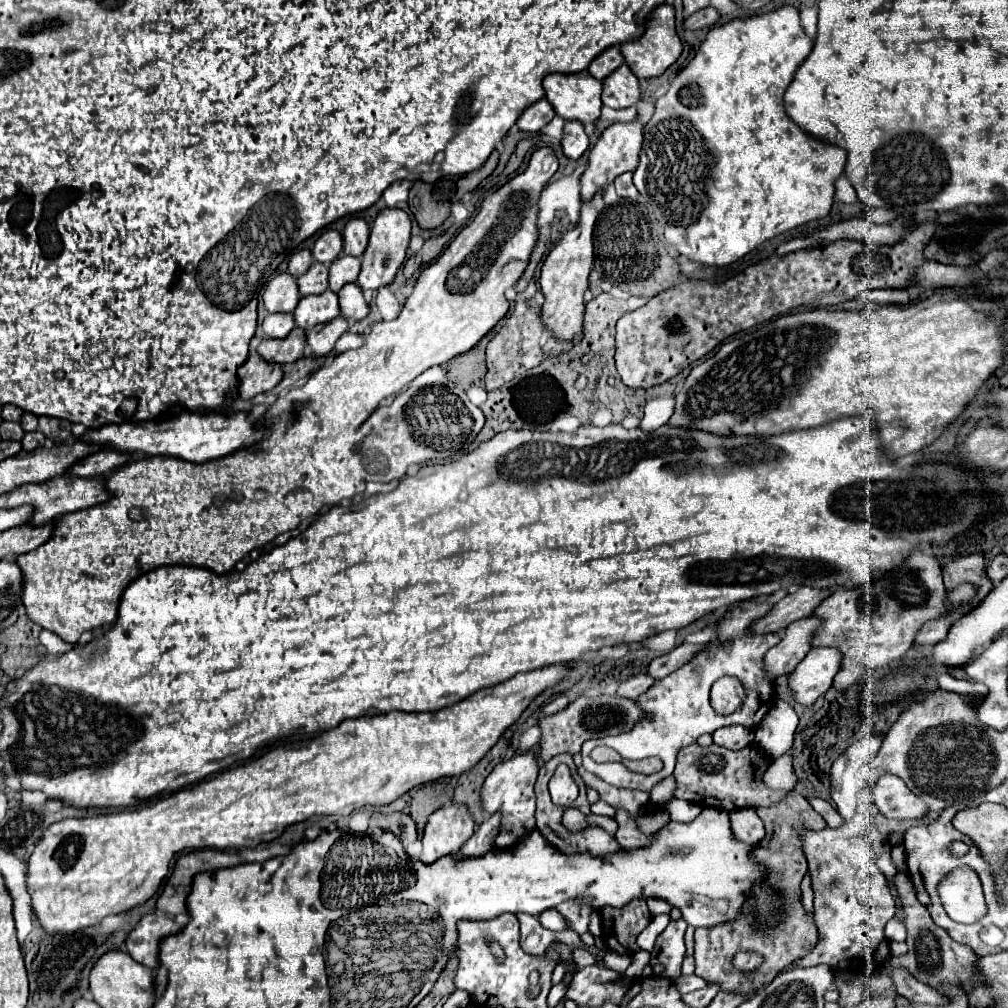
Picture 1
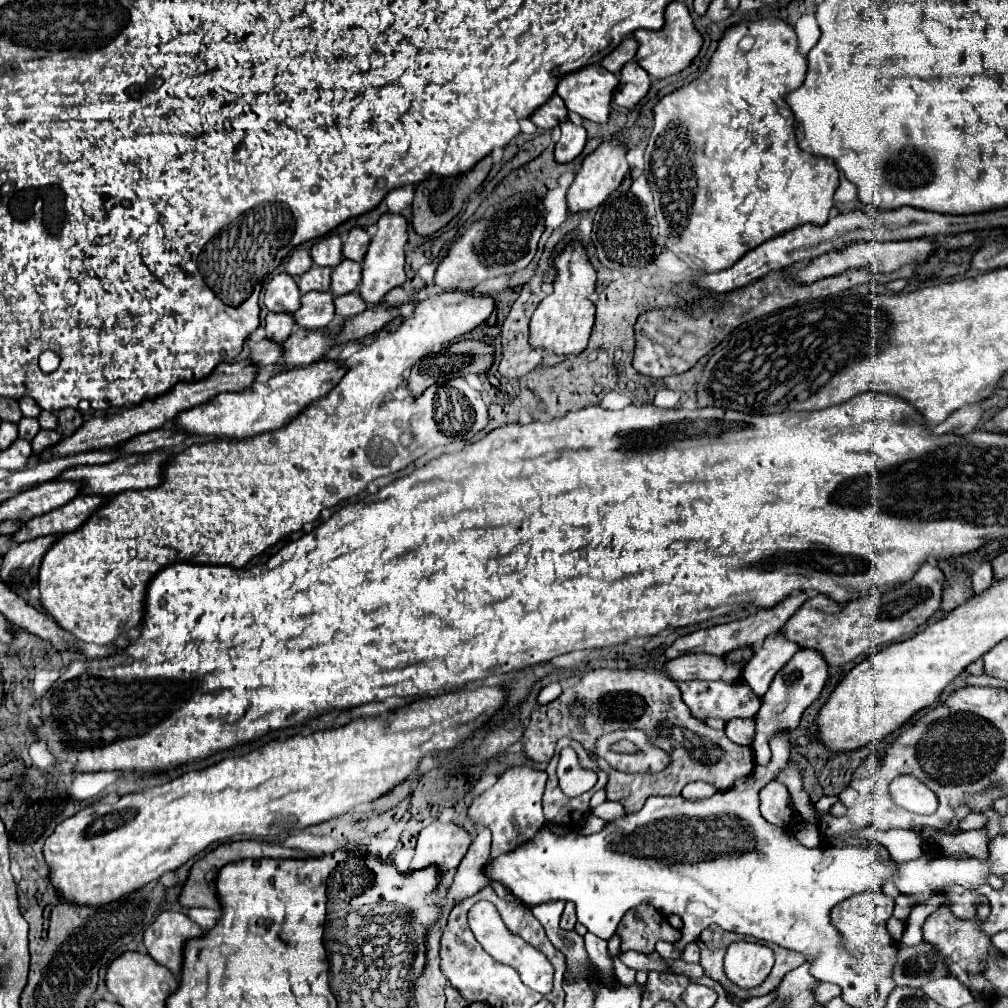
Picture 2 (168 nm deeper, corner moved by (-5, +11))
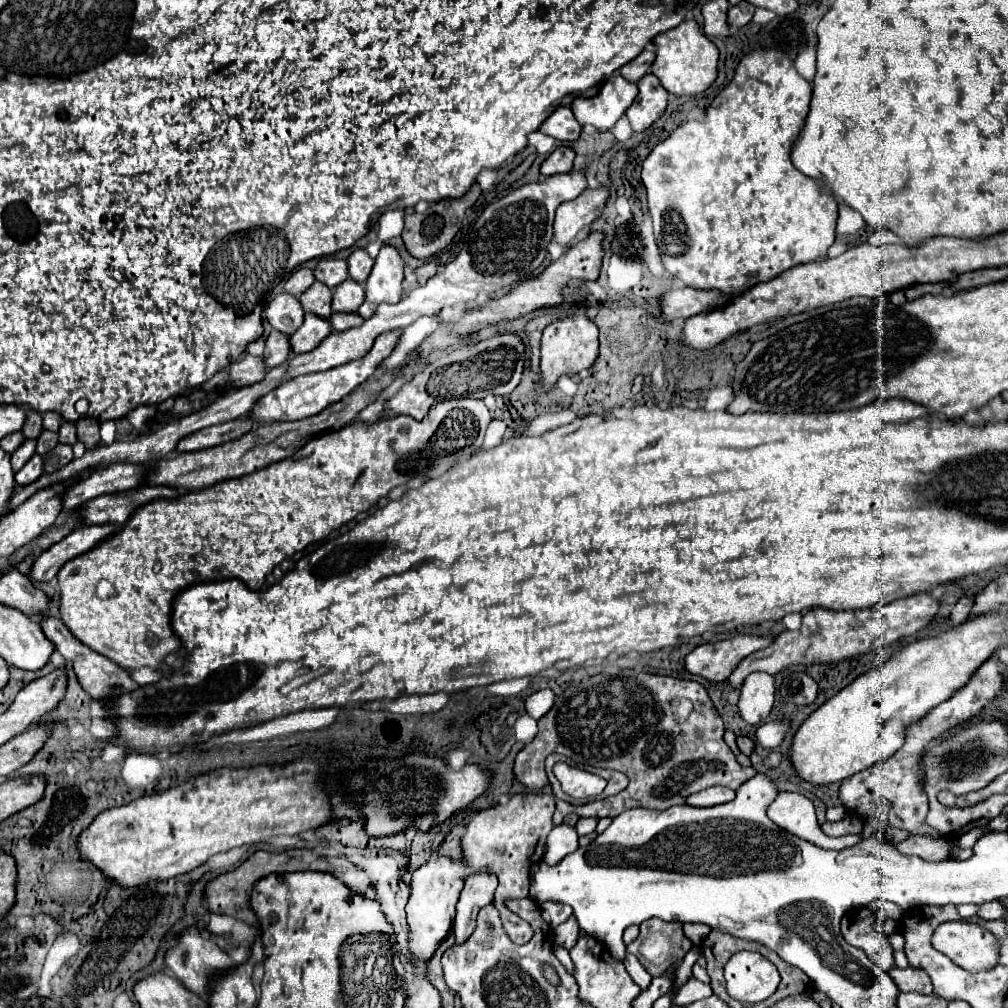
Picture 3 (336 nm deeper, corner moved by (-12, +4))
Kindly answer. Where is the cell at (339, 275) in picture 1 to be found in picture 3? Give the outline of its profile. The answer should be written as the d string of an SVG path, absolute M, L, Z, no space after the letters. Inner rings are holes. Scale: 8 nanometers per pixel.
M347 279L333 289L335 313L355 313L363 301L365 301L365 289L353 279Z

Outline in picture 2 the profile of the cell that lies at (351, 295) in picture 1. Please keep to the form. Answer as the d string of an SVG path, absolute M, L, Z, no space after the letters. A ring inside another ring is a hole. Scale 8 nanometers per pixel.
M358 292L344 294L344 296L336 298L334 306L336 306L336 316L340 316L340 318L350 318L350 316L356 316L366 310L366 304L360 302Z

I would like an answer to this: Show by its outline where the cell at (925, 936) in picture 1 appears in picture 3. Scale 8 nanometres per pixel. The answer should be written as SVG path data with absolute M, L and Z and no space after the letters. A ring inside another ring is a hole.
M893 969L889 975L899 987L899 991L917 991L923 995L933 993L931 977L923 969Z

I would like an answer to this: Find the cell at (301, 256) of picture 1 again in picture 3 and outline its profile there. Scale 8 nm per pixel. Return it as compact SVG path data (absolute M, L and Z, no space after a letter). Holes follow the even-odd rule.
M301 267L301 269L293 271L291 277L287 279L287 283L285 283L285 291L291 293L291 295L295 295L295 297L299 297L307 287L313 285L313 281L315 281L313 271L307 269L307 267Z

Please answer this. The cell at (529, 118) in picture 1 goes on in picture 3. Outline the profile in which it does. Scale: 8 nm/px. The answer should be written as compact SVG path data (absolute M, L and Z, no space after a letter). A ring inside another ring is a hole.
M559 107L555 113L551 113L545 119L545 123L539 127L539 131L555 137L559 141L575 141L581 133L581 125L569 107Z

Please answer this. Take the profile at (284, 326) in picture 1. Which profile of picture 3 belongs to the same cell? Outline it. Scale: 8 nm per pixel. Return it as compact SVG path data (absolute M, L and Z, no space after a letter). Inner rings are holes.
M273 329L267 337L267 341L265 341L265 353L263 353L263 359L265 359L267 367L271 369L271 367L277 367L277 365L285 363L289 353L291 353L289 335Z

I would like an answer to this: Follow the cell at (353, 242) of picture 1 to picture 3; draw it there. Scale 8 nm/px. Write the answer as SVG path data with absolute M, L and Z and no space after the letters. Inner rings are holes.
M355 249L349 255L347 263L349 263L349 275L359 283L363 283L373 269L373 259L369 257L369 253L365 249Z

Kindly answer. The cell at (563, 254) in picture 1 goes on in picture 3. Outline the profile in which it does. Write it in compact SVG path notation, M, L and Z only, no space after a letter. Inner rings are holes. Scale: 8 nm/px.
M577 301L573 305L573 313L565 319L553 321L543 329L541 337L541 381L543 389L553 387L559 375L571 375L579 373L583 369L589 369L599 353L599 329L593 323L593 319L587 315L587 305L583 301Z

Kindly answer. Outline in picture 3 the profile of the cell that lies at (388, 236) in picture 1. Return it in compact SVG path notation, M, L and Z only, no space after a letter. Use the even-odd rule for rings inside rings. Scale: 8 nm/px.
M383 245L369 279L365 281L365 303L359 307L363 319L371 317L381 303L397 303L403 295L405 261L393 245Z

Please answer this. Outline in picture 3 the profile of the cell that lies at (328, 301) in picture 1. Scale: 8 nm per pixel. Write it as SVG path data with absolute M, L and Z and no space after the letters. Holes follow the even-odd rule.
M305 313L303 325L291 335L293 353L307 353L315 349L331 333L329 319L323 319L315 313Z

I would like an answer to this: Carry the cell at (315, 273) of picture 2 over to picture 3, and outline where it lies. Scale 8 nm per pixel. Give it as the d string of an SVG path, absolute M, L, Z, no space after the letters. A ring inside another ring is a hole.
M315 281L301 297L301 305L305 309L305 313L315 313L319 317L329 317L331 315L331 297L333 297L333 291L323 285L321 281Z

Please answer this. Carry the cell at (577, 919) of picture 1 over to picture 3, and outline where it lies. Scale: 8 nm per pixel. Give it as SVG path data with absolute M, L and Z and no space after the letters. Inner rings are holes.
M569 917L567 923L559 925L559 929L555 929L555 941L559 945L563 945L565 949L571 949L579 939L579 925L575 917Z

